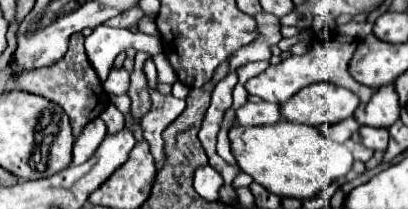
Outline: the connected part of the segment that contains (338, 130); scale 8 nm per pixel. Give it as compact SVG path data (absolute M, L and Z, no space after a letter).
M350 117L350 119L344 119L344 121L340 121L340 123L334 123L334 125L322 125L322 127L318 127L320 131L322 131L322 135L324 137L328 137L328 139L332 139L332 141L338 141L338 143L344 143L344 141L348 141L358 129L360 129L362 125L354 119L354 117Z

